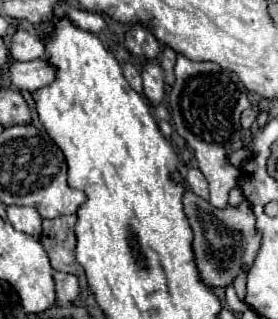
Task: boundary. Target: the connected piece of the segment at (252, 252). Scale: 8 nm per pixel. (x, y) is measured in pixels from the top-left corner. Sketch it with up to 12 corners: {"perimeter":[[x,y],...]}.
{"perimeter":[[186,191],[204,283],[230,285],[260,247],[246,201],[212,209]]}

